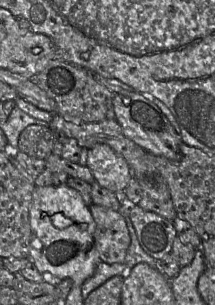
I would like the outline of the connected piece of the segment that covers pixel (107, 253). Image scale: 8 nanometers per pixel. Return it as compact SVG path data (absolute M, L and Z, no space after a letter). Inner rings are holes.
M94 203L89 208L96 223L94 242L100 260L108 264L124 263L131 238L123 215Z

